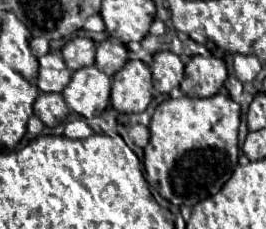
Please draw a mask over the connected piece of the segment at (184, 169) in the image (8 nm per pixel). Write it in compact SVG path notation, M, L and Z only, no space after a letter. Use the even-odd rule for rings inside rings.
M227 95L209 99L165 99L153 113L149 131L151 139L145 147L147 183L173 205L197 205L215 195L237 167L239 143L237 131L241 121L239 105Z

